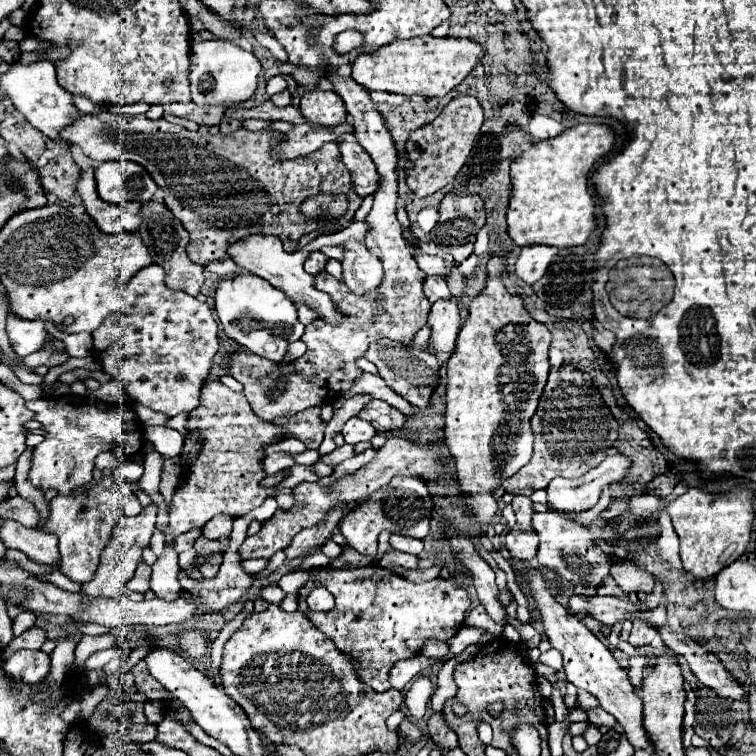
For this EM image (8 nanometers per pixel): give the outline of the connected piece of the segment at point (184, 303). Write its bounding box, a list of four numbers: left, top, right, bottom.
[93,263,219,415]

